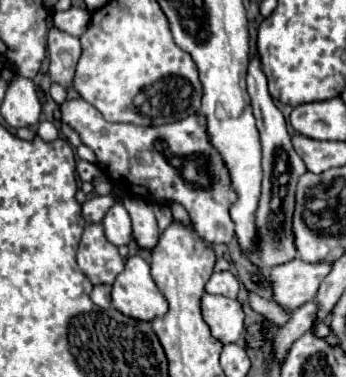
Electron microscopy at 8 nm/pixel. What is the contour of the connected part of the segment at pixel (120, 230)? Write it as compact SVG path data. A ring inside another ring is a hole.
M116 201L116 205L112 205L106 213L106 217L102 219L102 227L104 227L104 235L110 243L114 243L116 247L120 245L128 245L132 241L132 227L130 227L130 217L128 211L124 209L122 203Z

